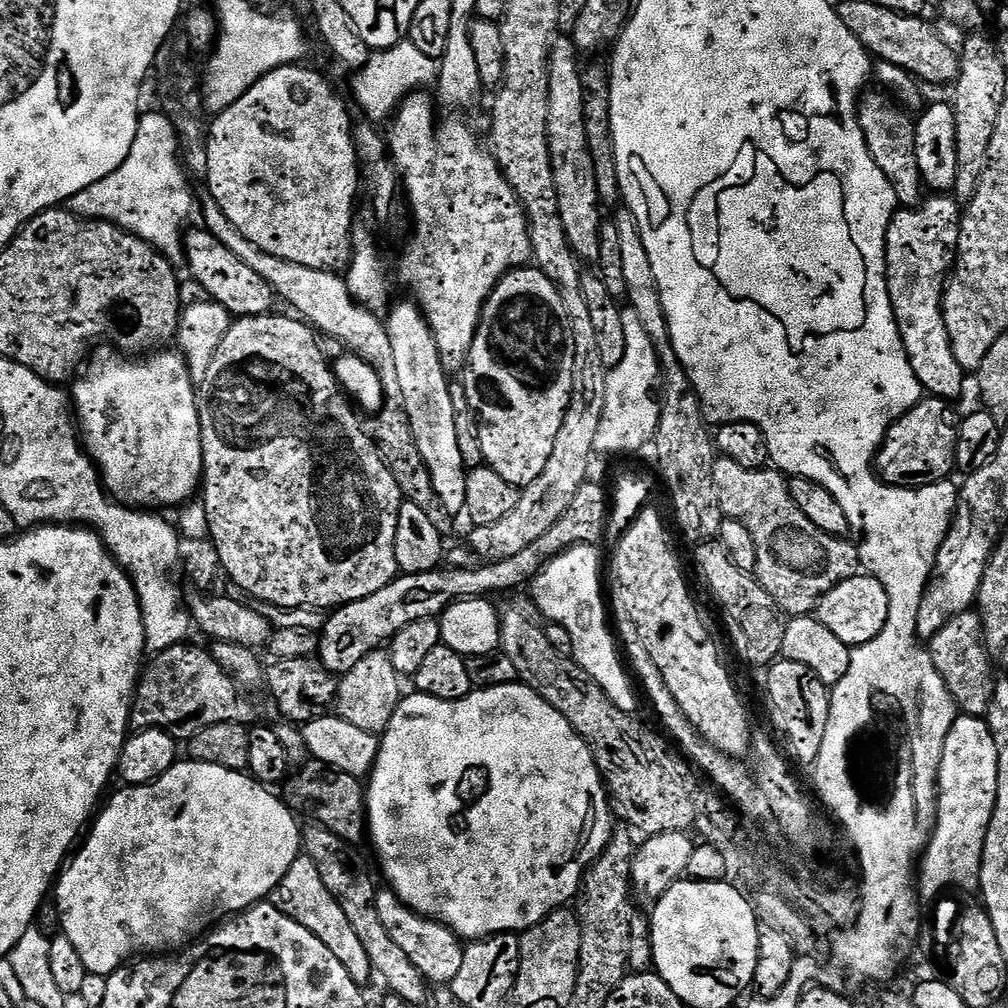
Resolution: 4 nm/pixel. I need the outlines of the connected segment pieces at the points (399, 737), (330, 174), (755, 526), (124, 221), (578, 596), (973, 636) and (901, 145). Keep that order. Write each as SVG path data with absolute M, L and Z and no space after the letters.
M515 683L506 686L498 686L497 688L482 688L472 691L466 698L461 700L443 700L442 698L434 698L433 696L421 696L419 694L405 695L401 699L400 704L394 710L394 718L390 718L390 726L379 737L380 749L377 752L376 764L373 765L370 775L366 780L366 799L368 802L368 830L367 835L370 837L370 844L376 847L376 852L380 855L380 868L384 871L384 876L388 879L387 887L397 900L407 906L410 910L414 910L420 916L425 916L428 920L436 920L439 924L446 925L451 928L457 936L468 942L483 940L485 936L497 936L499 932L515 932L517 934L524 931L525 928L533 928L538 922L542 922L546 917L555 912L558 908L563 908L575 897L580 891L580 881L584 878L584 873L588 871L589 864L596 861L596 857L602 854L602 850L610 842L614 831L614 823L612 824L612 816L614 820L614 808L610 803L610 793L605 785L604 777L601 776L598 766L594 762L591 750L586 746L586 742L577 732L572 729L570 722L566 722L566 718L562 718L562 714L558 714L558 710L554 710L554 706L550 706L550 702L546 702L538 695L533 688L526 687L525 684Z
M299 63L284 64L281 68L270 70L242 98L231 104L226 110L215 113L216 120L207 125L206 139L208 141L208 178L206 181L207 195L212 196L218 202L218 206L234 222L238 230L254 246L266 250L266 254L274 254L274 258L286 258L286 262L298 262L298 266L310 266L311 268L326 268L329 270L347 269L352 260L352 234L354 223L352 224L352 210L356 202L356 191L362 184L362 164L358 159L358 149L356 147L356 137L354 135L354 123L352 116L348 113L348 108L344 105L344 100L332 89L332 84L320 72L315 72L312 68L300 68Z
M720 458L714 466L714 486L718 486L718 502L725 517L742 522L754 537L758 549L754 573L757 582L789 617L815 613L820 599L830 594L834 586L861 571L857 545L814 526L794 502L785 473L767 467L743 468L738 462Z
M153 110L149 116L141 115L138 134L134 146L130 146L130 154L126 154L126 162L114 174L106 174L106 178L86 186L86 190L78 190L78 194L66 201L66 207L84 220L105 220L125 228L157 248L173 268L180 270L186 264L184 234L194 203L188 184L176 128L163 112Z
M576 544L549 560L530 581L532 600L537 610L545 616L545 621L561 624L570 630L570 639L574 642L572 656L582 666L582 670L586 670L586 674L590 674L590 678L594 678L594 682L606 690L610 702L614 702L614 706L623 712L635 713L636 692L632 689L634 680L622 656L620 661L616 653L618 640L613 629L608 629L610 616L604 613L604 596L600 593L600 556L596 551L591 544Z
M975 611L958 614L930 642L932 661L946 682L946 690L954 698L957 709L966 716L987 717L992 699L996 693L996 674L992 657L988 655L988 645L984 643L984 623Z
M868 90L861 95L856 113L862 126L862 134L866 138L870 158L878 162L878 170L882 170L890 186L894 186L897 205L915 208L926 192L924 179L918 170L918 153L914 151L916 125L913 117L891 95L880 92Z

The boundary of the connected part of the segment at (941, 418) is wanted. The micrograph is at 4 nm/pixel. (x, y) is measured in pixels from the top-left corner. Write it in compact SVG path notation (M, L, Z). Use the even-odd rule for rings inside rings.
M924 398L904 416L899 416L890 425L874 461L875 471L881 480L894 488L932 488L939 480L947 478L956 468L956 439L958 438L958 416L952 413L953 405L939 398Z

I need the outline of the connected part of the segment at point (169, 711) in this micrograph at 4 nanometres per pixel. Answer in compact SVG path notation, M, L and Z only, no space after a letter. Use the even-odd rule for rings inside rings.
M185 642L155 653L151 659L143 665L136 681L130 717L133 729L164 728L177 738L191 738L215 724L248 726L255 721L252 719L256 712L248 701L251 699L233 682L230 674L222 670L211 651L204 649L203 652L192 642Z

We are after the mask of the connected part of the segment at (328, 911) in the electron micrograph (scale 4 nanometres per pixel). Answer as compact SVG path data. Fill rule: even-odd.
M297 856L294 866L286 870L286 878L282 878L282 882L278 882L273 890L270 902L278 910L282 910L282 914L294 918L298 926L306 926L306 930L310 930L310 934L314 934L314 938L318 938L322 946L326 946L330 954L334 954L334 958L338 958L338 962L346 966L346 974L350 974L356 984L364 986L368 979L373 979L372 963L366 949L362 947L358 934L354 934L354 926L350 926L346 913L342 911L342 906L338 906L334 894L326 890L326 885L322 883L322 877L309 856Z

